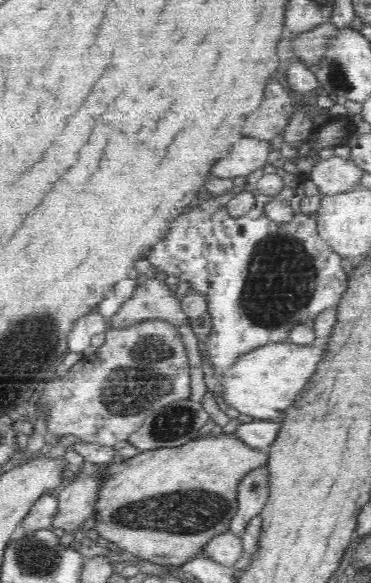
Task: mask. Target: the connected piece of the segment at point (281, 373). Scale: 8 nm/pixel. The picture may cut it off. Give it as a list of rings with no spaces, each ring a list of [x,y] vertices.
[[[286,340],[247,351],[219,376],[225,402],[240,413],[258,420],[275,420],[278,416],[284,416],[319,366],[325,347],[326,343],[299,345]]]

